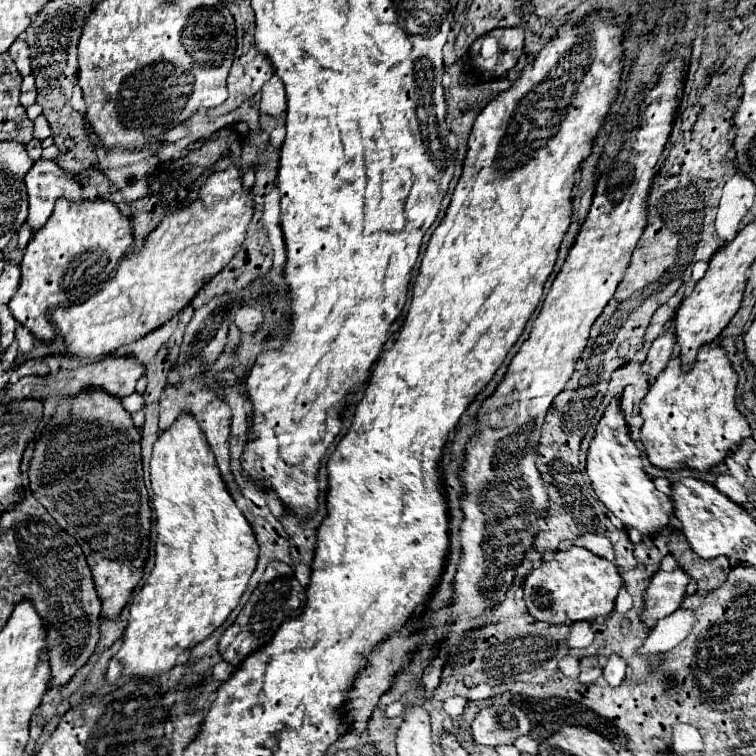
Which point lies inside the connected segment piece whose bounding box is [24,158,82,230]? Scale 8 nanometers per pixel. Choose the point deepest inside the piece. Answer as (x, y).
(46, 182)

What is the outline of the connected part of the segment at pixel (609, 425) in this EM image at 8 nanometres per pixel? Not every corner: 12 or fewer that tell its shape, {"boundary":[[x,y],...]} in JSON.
{"boundary":[[610,402],[588,450],[598,500],[652,538],[674,506],[642,470],[640,450]]}

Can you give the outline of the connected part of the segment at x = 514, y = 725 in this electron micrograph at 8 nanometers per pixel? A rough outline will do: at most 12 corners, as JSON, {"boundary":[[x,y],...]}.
{"boundary":[[486,706],[472,722],[478,744],[512,744],[528,734],[518,706]]}

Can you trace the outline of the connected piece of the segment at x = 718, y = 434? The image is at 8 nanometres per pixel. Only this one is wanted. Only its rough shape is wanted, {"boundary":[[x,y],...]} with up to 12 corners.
{"boundary":[[726,352],[672,358],[640,404],[660,470],[708,472],[752,434]]}

